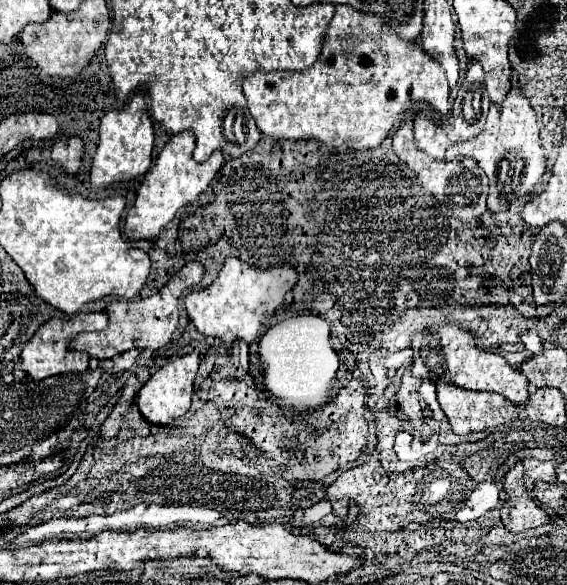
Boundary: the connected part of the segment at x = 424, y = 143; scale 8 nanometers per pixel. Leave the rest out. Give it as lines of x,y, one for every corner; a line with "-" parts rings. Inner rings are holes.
472,61
466,75
464,75
462,85
458,87
454,107
452,107
450,115
442,123
434,123
430,117
426,117
422,113
414,117
416,145
422,151
426,151
428,155
432,155
432,157
444,157
446,147
450,147
456,141
466,141
466,139
474,137
476,133
480,133
480,129
484,125
484,119
486,119
486,113
488,113
488,107
490,107
490,99
488,99
486,85
484,85
484,71
482,71
478,61

